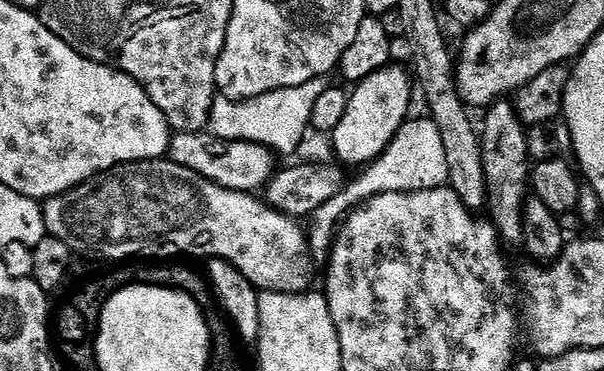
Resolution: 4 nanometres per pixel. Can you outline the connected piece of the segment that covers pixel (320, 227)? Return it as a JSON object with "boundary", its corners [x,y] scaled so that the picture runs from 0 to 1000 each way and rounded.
{"boundary":[[[704,318],[704,323],[675,321],[657,350],[657,361],[644,383],[637,407],[614,442],[606,445],[594,469],[596,474],[583,496],[579,488],[556,528],[545,534],[545,544],[538,544],[538,555],[526,561],[513,596],[517,604],[515,625],[512,615],[508,631],[510,666],[517,704],[523,714],[540,714],[546,698],[553,633],[576,571],[639,518],[697,518],[730,507],[742,493],[745,450],[740,442],[730,350],[714,318]]]}

